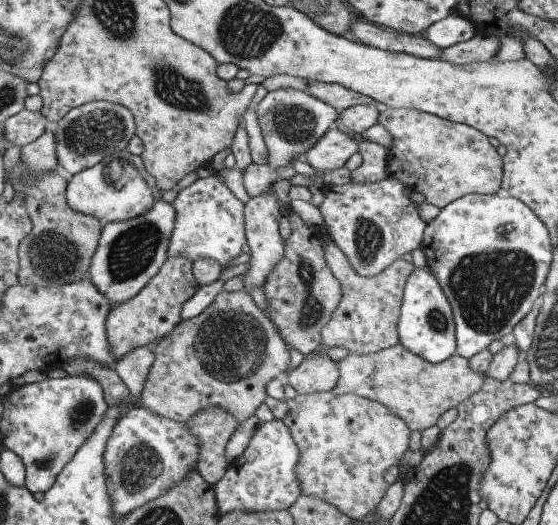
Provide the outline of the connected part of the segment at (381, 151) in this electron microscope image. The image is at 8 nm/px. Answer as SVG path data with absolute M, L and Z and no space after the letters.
M352 134L357 143L357 152L360 154L361 164L350 172L350 182L355 184L369 184L387 177L385 168L386 149L374 142L367 142L359 136Z

